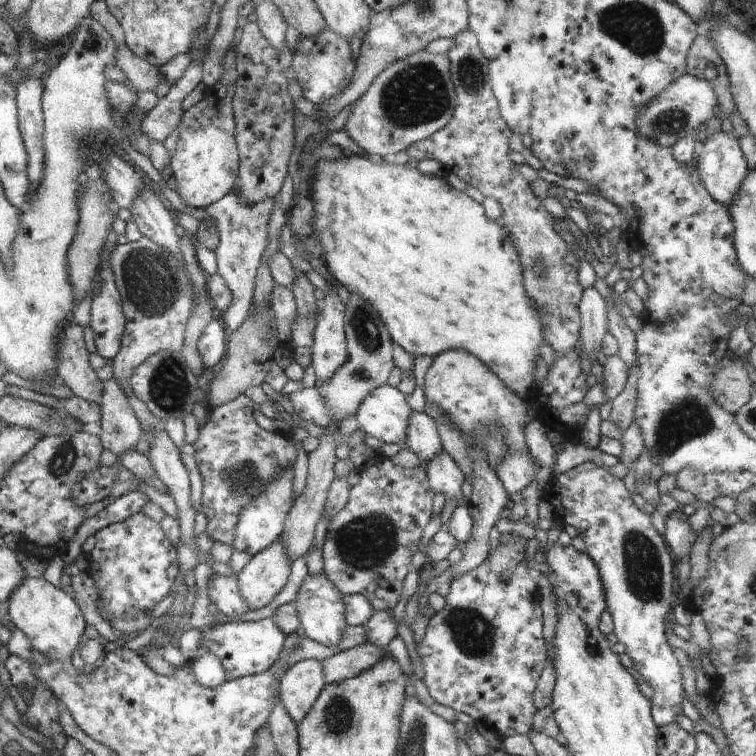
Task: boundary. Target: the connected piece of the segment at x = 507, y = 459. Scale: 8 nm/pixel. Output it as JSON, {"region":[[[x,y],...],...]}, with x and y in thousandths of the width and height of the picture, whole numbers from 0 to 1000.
{"region":[[[701,598],[668,603],[657,614],[656,627],[673,655],[689,652],[710,630],[706,607]]]}

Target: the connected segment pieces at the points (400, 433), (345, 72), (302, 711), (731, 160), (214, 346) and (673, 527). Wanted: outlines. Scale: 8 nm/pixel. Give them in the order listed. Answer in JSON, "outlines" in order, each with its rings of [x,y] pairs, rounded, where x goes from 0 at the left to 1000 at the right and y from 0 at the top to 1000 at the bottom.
{"outlines":[[[[509,509],[483,526],[472,552],[476,567],[487,577],[541,593],[540,566],[545,548],[536,521],[525,511]]],[[[433,34],[419,48],[397,48],[389,65],[386,94],[393,101],[403,131],[425,140],[434,135],[435,130],[446,130],[462,116],[471,94],[471,81],[464,78],[464,63],[456,48],[440,42],[440,38]]],[[[401,873],[377,892],[370,922],[390,958],[403,952],[433,906],[429,878],[423,873]]],[[[956,172],[938,180],[929,180],[918,192],[917,218],[933,254],[948,269],[962,274],[970,270],[970,259],[975,257],[975,249],[980,246],[980,238],[988,228],[988,214],[975,190],[975,184]]],[[[284,417],[270,434],[261,452],[261,462],[270,479],[278,488],[295,479],[298,455],[302,454],[302,440],[294,422]]],[[[889,676],[882,680],[882,685],[880,685],[880,704],[877,704],[876,712],[884,730],[896,747],[899,739],[910,735],[921,710],[921,704],[913,697],[910,683],[903,685],[898,676]]]]}

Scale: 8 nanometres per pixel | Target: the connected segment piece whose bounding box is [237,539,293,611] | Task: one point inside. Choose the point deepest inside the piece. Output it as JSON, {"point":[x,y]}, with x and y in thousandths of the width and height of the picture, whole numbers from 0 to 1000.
{"point":[351,762]}

